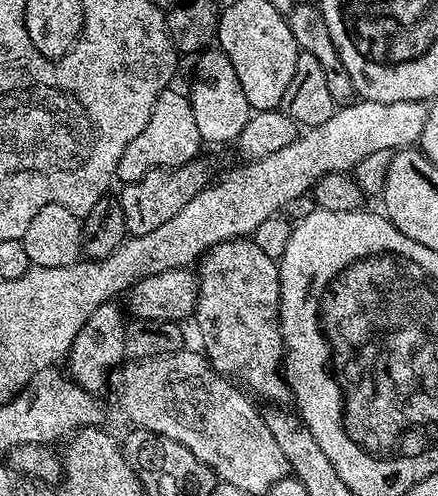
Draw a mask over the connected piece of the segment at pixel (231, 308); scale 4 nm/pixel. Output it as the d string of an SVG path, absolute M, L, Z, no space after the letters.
M243 237L240 239L229 239L223 243L212 245L206 250L200 262L196 267L198 277L198 306L195 307L192 316L193 322L198 322L198 331L202 334L202 347L207 359L210 360L211 367L220 375L225 375L227 379L235 384L241 385L251 396L257 397L259 400L267 399L265 402L270 405L286 405L291 402L290 387L286 383L285 374L283 374L282 366L282 333L278 329L278 306L280 305L280 277L278 276L278 264L275 259L268 257L268 253L264 253L264 249L260 249L260 245L256 245L253 238Z

